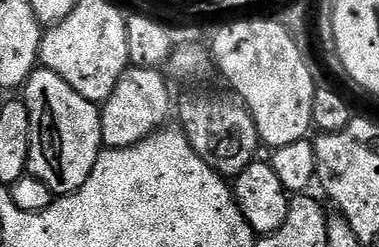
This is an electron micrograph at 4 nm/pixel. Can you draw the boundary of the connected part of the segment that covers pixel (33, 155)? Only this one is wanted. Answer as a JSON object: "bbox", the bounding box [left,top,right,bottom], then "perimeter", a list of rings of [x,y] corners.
{"bbox":[22,66,100,196],"perimeter":[[[43,66],[35,68],[22,85],[22,99],[30,118],[27,175],[46,182],[56,196],[69,196],[90,178],[90,170],[100,157],[100,108]]]}

